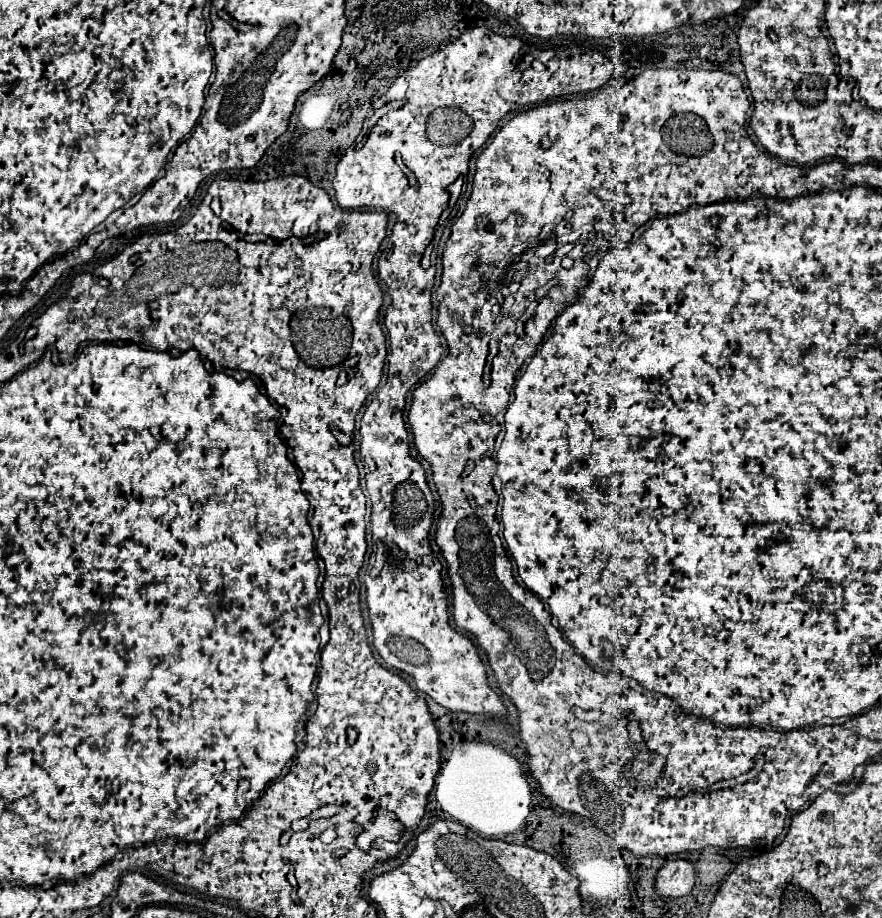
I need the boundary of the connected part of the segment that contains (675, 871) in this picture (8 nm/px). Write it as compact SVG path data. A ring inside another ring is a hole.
M671 860L657 872L657 892L661 896L683 897L695 886L695 870L689 860Z

